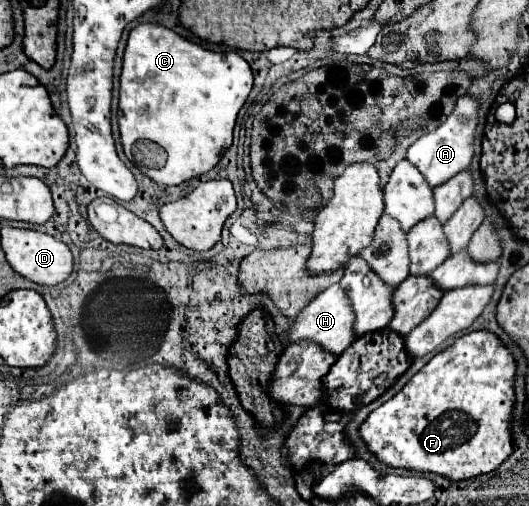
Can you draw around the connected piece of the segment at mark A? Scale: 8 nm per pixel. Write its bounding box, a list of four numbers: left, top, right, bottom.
[407,95,479,189]

